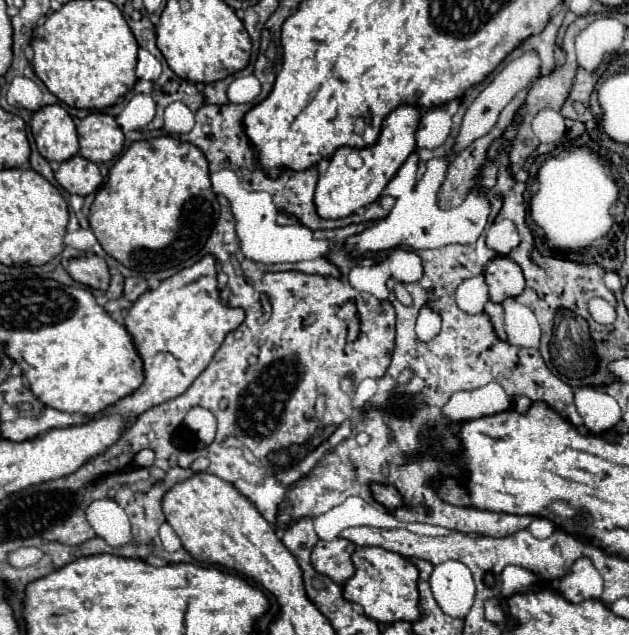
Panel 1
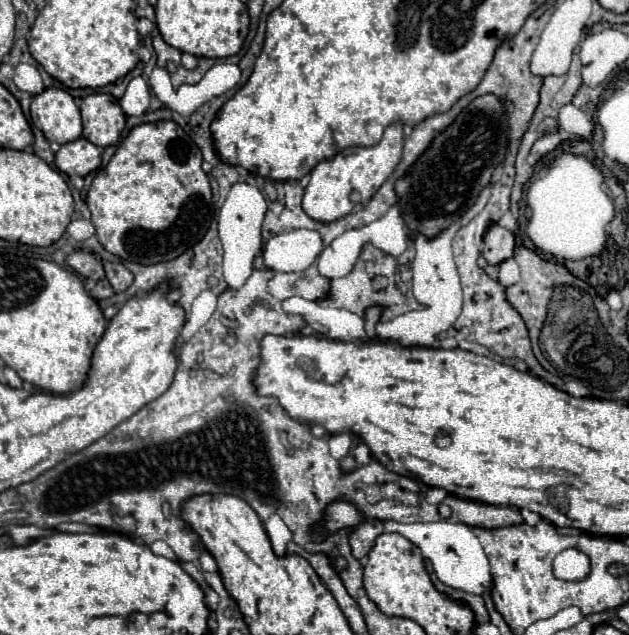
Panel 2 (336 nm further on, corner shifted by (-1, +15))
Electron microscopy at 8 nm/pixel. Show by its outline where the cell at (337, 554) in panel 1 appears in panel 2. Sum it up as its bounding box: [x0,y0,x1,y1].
[348,520,382,560]

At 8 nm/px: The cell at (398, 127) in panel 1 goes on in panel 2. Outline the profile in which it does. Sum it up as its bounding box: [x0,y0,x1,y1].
[302,122,404,222]

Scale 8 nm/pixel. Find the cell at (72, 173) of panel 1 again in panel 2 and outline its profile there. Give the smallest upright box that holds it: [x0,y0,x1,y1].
[56,138,102,176]

